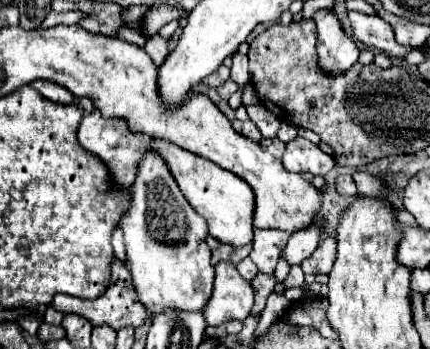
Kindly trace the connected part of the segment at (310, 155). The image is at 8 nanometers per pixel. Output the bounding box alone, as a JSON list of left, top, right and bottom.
[282,137,334,175]

